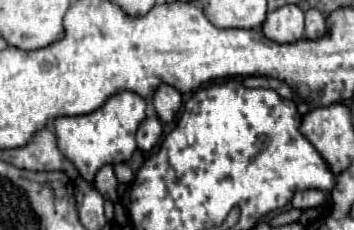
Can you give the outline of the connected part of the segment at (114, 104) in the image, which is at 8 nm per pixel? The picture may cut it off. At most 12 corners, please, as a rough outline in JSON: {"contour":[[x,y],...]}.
{"contour":[[114,93],[56,117],[58,149],[88,183],[136,151],[146,101]]}

